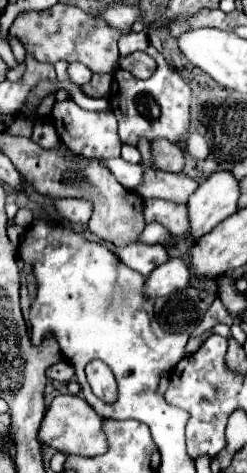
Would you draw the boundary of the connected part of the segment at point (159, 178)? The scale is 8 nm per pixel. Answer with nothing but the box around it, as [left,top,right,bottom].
[134,169,198,203]

